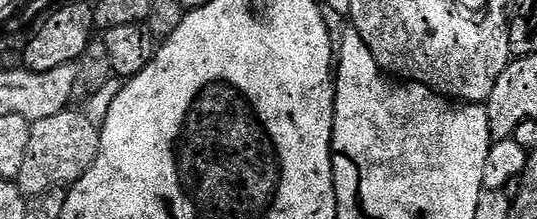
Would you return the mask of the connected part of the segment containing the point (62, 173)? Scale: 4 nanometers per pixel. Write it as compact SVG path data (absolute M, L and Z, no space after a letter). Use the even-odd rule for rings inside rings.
M67 109L60 114L35 120L31 124L28 148L16 180L19 192L28 199L35 198L53 187L68 187L87 172L98 156L97 124L85 112Z

